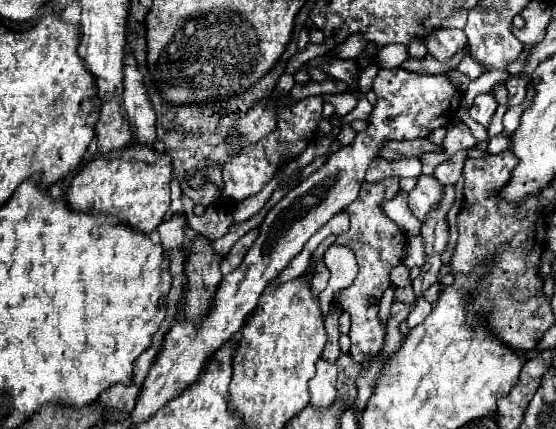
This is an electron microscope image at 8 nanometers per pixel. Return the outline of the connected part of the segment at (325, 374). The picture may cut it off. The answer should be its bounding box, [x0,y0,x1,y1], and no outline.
[309,357,337,407]

